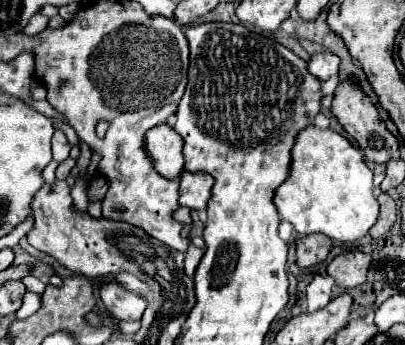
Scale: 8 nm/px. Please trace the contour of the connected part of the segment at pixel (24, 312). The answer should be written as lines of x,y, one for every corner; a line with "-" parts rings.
26,293
22,299
22,307
16,311
18,319
30,317
32,313
36,313
36,309
40,307
40,295
38,293

